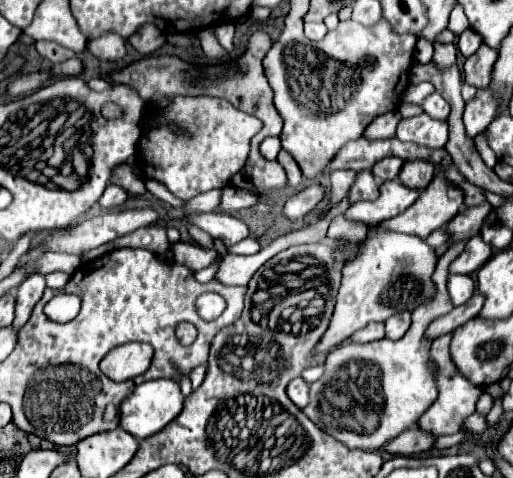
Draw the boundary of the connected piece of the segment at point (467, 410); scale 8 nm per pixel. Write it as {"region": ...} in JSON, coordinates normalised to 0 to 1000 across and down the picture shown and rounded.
{"region":[[[881,697],[873,701],[858,701],[842,713],[842,755],[850,759],[850,768],[858,772],[854,776],[854,835],[842,843],[842,851],[819,872],[815,889],[830,902],[842,902],[850,910],[877,910],[877,906],[889,906],[904,877],[916,872],[924,860],[928,860],[928,843],[936,835],[936,826],[943,822],[936,810],[928,810],[924,801],[912,801],[912,793],[904,793],[904,785],[897,785],[897,776],[889,776],[889,764],[881,759],[877,751],[877,713],[881,713]]]}

